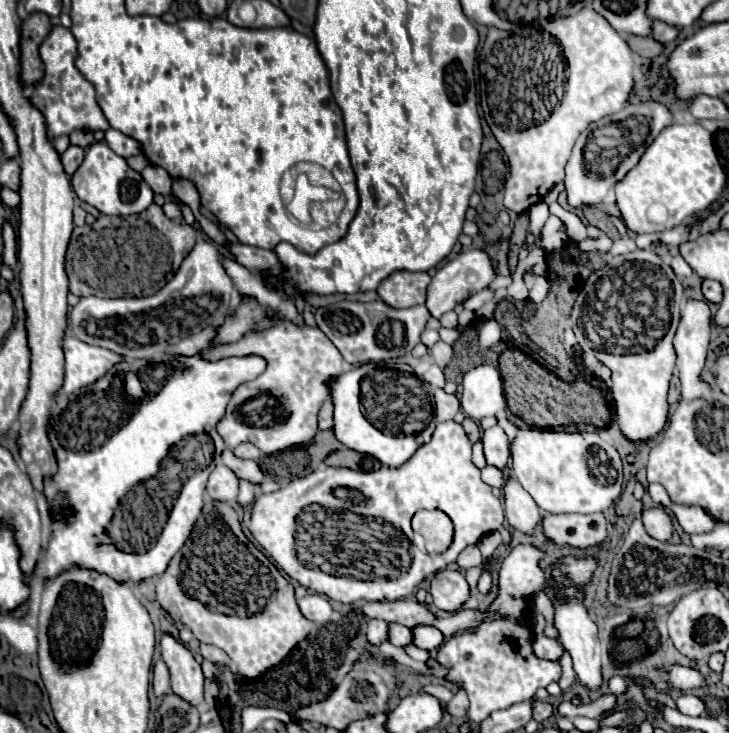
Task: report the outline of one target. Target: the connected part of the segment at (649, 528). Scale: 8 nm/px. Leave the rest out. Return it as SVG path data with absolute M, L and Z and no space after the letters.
M652 507L642 511L642 523L644 529L650 537L658 541L670 541L674 527L672 527L672 517L662 509L662 507Z

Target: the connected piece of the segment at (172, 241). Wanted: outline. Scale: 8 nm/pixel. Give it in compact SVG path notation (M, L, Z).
M152 203L146 211L128 217L100 217L94 225L76 227L66 253L66 273L78 297L148 297L174 277L182 259L196 243L196 229L172 221Z

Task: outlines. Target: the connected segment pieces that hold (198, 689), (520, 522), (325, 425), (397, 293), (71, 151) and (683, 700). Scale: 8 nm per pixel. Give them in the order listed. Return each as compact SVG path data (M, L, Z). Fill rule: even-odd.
M170 633L162 635L160 651L164 663L170 669L172 691L182 699L188 699L188 703L198 705L202 701L202 685L204 685L200 663L196 663L192 653Z
M514 475L506 477L502 491L504 491L504 517L510 523L510 527L522 533L532 533L534 527L540 525L540 513L534 499L518 483Z
M326 399L320 407L320 413L318 413L318 427L320 429L330 429L332 427L332 401Z
M394 271L378 285L378 295L390 307L414 307L426 301L426 289L432 277L428 273L410 273L410 271Z
M70 145L64 153L62 153L62 165L66 169L68 175L72 175L76 171L76 167L80 167L84 159L84 149L78 147L78 145Z
M680 695L676 699L676 709L682 713L682 715L692 715L692 717L698 717L698 715L704 715L706 707L704 707L704 701L696 695Z

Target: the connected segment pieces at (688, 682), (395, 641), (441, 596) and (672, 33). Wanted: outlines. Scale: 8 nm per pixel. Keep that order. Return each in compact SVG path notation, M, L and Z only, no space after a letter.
M672 667L672 671L668 671L670 675L670 687L672 689L698 689L702 687L702 675L696 671L696 669L688 669L688 667Z
M388 623L388 641L392 645L404 647L412 643L412 631L400 623Z
M444 569L438 571L430 581L430 595L434 599L434 605L444 611L458 609L470 595L470 587L464 579L462 571L456 569Z
M652 21L652 33L650 35L658 43L668 43L668 41L674 41L678 37L678 29L670 27L666 23L660 23L660 21Z

